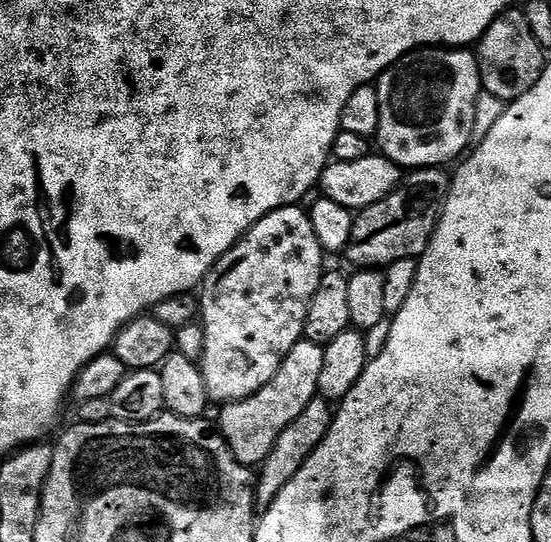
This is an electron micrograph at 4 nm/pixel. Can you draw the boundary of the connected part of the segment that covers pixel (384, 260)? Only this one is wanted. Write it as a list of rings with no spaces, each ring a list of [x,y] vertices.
[[[440,168],[409,171],[382,202],[359,209],[354,234],[346,249],[349,262],[356,264],[352,266],[383,270],[399,260],[416,260],[424,255],[444,214],[444,203],[448,201],[450,176],[444,172],[447,171]]]

